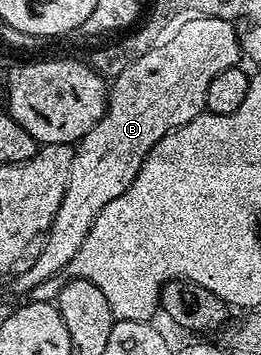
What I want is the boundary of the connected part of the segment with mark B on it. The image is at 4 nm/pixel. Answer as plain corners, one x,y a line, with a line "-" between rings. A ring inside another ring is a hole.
196,17
187,20
171,41
167,41
163,45
156,46
155,49
148,51
142,58
132,63
128,70
124,70
122,74
115,77
108,88
108,99
106,102
106,113
100,118
100,122
96,122
96,126
92,126
92,130
88,130
88,134
84,134
84,138
79,140
74,148
74,157
72,158
72,174
68,178
68,186
64,198
60,202
60,210
56,210
56,218
50,226
50,231
45,237
46,245
42,248
42,253
34,260
31,268
26,268
22,272
22,277
18,280
18,288
22,294
28,294
37,284
45,280
53,280
59,274
58,271
69,269
72,258
76,258
76,250
80,250
84,238
88,238
88,230
92,226
92,222
96,222
96,214
100,214
100,210
104,210
104,206
108,206
108,202
112,198
120,198
120,194
124,194
124,190
128,190
128,186
132,186
132,182
136,178
136,174
140,174
140,166
146,160
146,155
157,146
160,141
165,138
169,132
176,131
180,126
184,126
188,122
192,122
192,118
201,116
206,107
206,95
208,94
208,82
212,82
212,78
216,74
220,74
220,70
228,70
229,68
239,67
240,61
243,59
242,45
238,42
239,29
233,23
224,18
212,17

